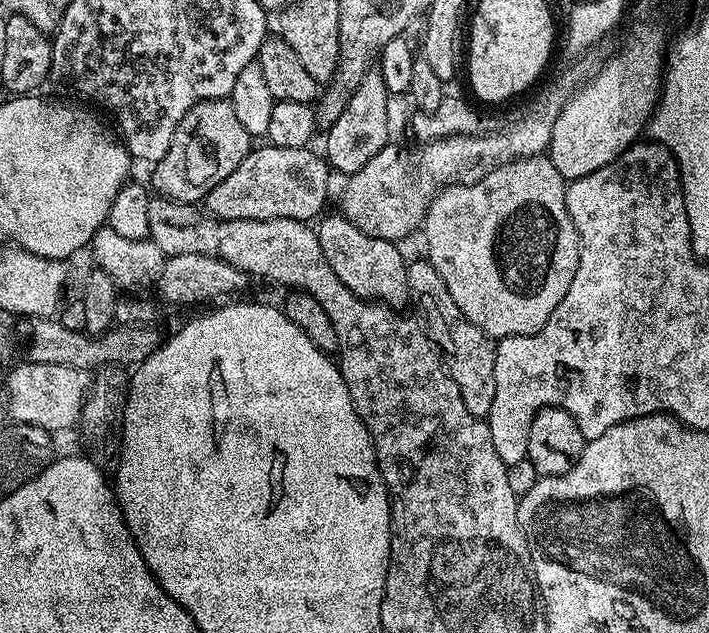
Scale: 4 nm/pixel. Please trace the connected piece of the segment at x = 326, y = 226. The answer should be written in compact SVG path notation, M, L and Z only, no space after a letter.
M324 214L319 217L315 229L318 242L322 246L322 254L326 254L326 262L330 262L330 270L334 270L334 274L338 274L338 279L351 292L361 296L363 300L378 300L382 304L404 306L400 304L404 304L407 300L410 300L408 290L408 260L406 256L403 256L396 249L399 247L391 240L374 238L370 234L358 230L358 226L354 226L354 222L350 222L344 216L339 214L333 214L333 216L328 215Z

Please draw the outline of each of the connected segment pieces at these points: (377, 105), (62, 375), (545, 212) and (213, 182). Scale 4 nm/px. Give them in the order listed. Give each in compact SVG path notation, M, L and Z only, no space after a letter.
M369 70L360 79L360 85L354 90L350 102L342 110L338 122L327 129L328 152L326 159L333 169L343 174L351 174L362 170L378 150L382 150L390 142L388 136L388 103L390 97L382 82L379 70Z
M50 362L15 365L8 376L8 414L13 421L32 428L43 428L49 434L77 427L80 411L84 408L86 384L80 381L81 373L70 365L58 366Z
M547 154L538 156L523 156L521 160L511 160L509 164L499 164L496 168L485 171L485 176L481 180L476 180L473 184L464 184L468 182L457 182L441 188L436 193L436 197L430 202L428 213L424 216L422 233L424 232L424 244L428 247L426 258L442 274L446 282L446 290L450 290L450 298L458 302L458 310L478 326L488 336L495 338L497 341L505 340L507 336L529 336L542 326L554 314L554 306L566 298L566 290L570 290L570 282L574 282L574 274L578 270L578 258L580 257L580 243L578 242L578 230L574 230L574 222L566 210L566 194L564 189L566 182L558 170L554 170L554 162L550 162Z
M231 99L203 100L193 106L178 122L174 138L170 138L170 150L154 167L151 187L155 195L165 200L177 200L179 204L196 204L203 201L222 182L238 170L242 158L254 147L254 137L238 122Z

